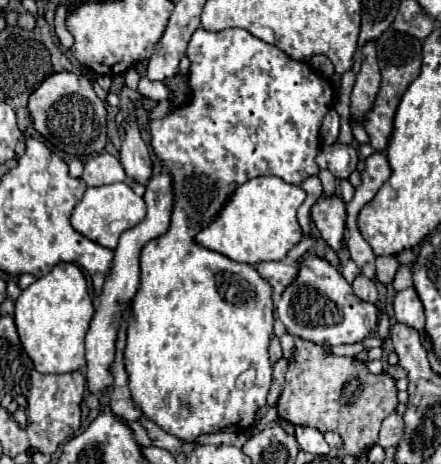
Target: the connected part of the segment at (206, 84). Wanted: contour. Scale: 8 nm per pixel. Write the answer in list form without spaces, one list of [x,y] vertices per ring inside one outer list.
[[[199,28],[189,40],[187,58],[191,60],[189,88],[193,90],[193,100],[181,108],[175,108],[165,118],[153,118],[149,122],[151,148],[155,152],[157,160],[161,162],[163,170],[173,176],[173,182],[171,182],[171,186],[173,186],[173,214],[171,214],[169,230],[163,236],[147,242],[141,250],[141,284],[139,284],[137,294],[133,296],[133,304],[131,304],[133,312],[129,316],[127,348],[125,348],[125,368],[129,374],[129,390],[133,394],[133,402],[161,430],[165,430],[167,434],[171,434],[179,440],[195,440],[201,434],[215,434],[215,432],[247,432],[255,424],[257,410],[261,406],[265,406],[265,398],[267,398],[267,392],[271,386],[271,362],[269,362],[267,348],[269,348],[269,340],[273,336],[275,316],[273,316],[273,300],[271,300],[273,290],[271,290],[269,282],[265,282],[265,278],[261,278],[253,266],[233,262],[233,260],[225,258],[223,254],[217,254],[209,248],[199,246],[195,242],[195,236],[217,218],[217,214],[225,208],[225,204],[229,202],[229,198],[233,196],[237,186],[245,184],[251,178],[279,176],[289,184],[301,184],[303,180],[317,176],[319,166],[315,162],[315,156],[319,152],[319,128],[321,128],[325,114],[331,110],[333,98],[335,98],[335,88],[329,78],[323,78],[321,74],[311,70],[309,64],[305,64],[305,62],[291,60],[279,48],[251,36],[247,30],[241,30],[241,28],[227,28],[221,32],[209,32],[209,30]]]

